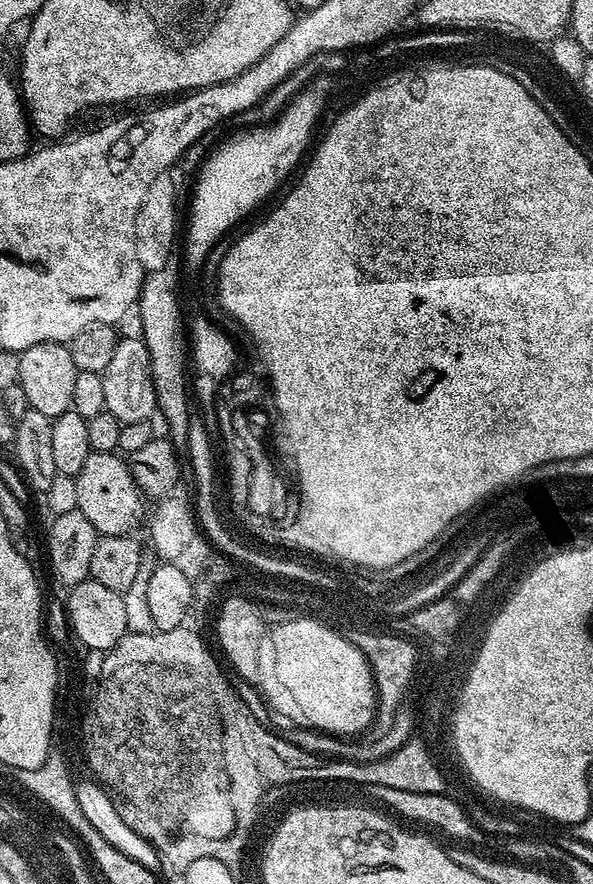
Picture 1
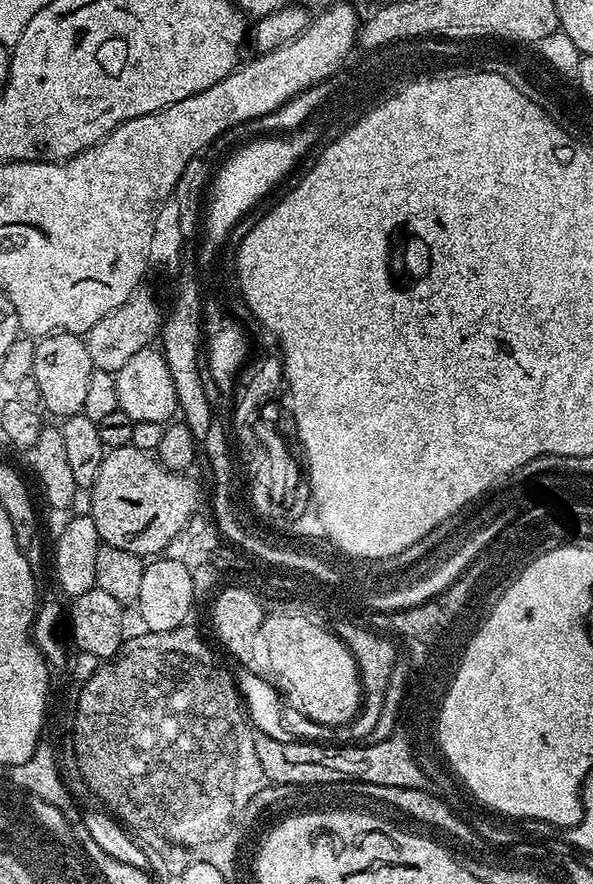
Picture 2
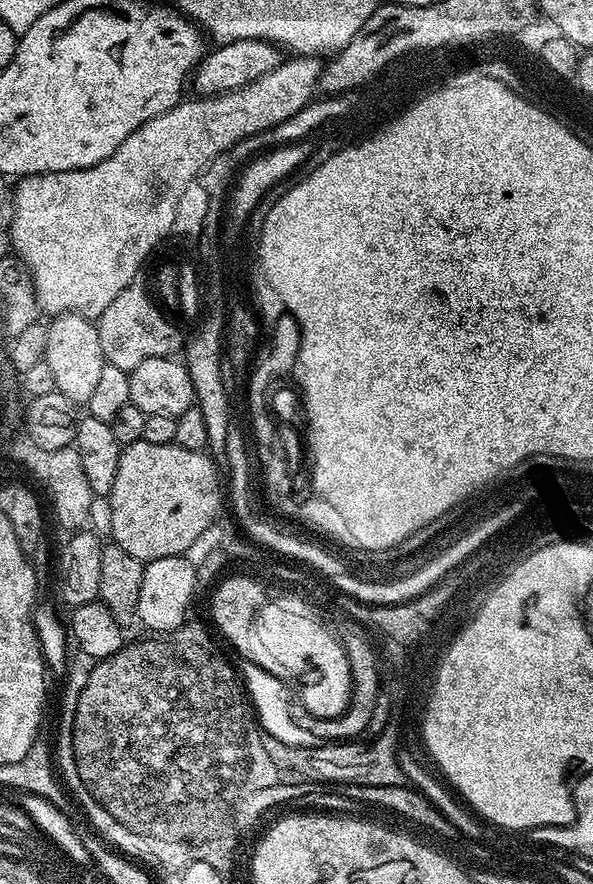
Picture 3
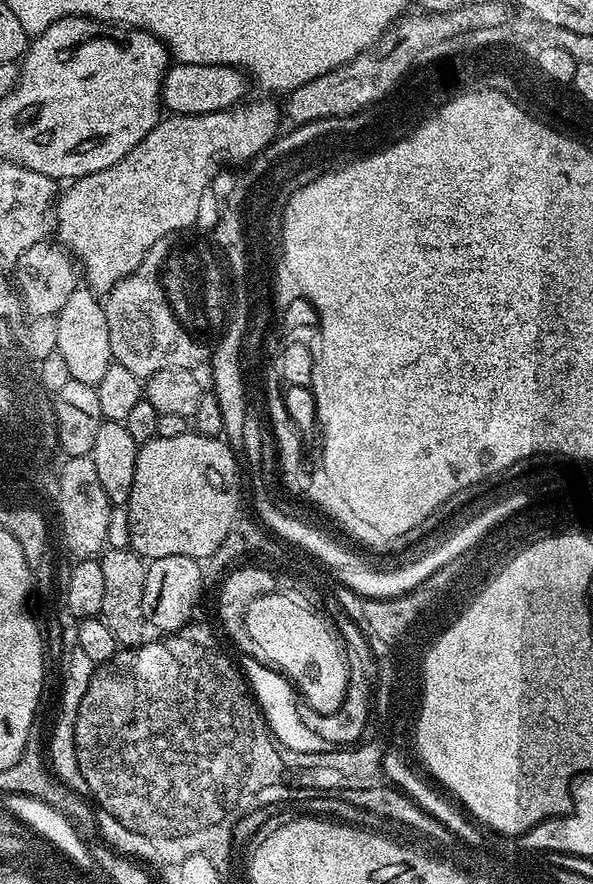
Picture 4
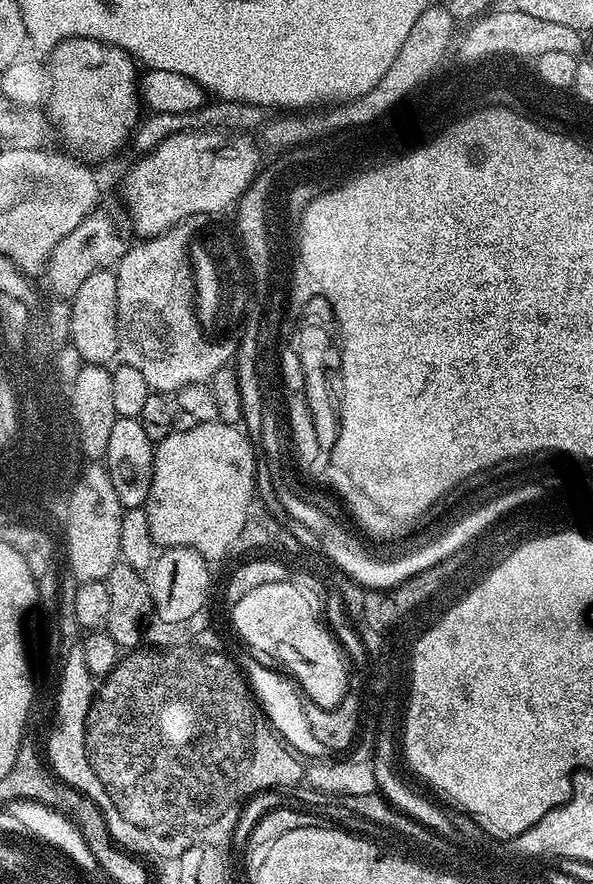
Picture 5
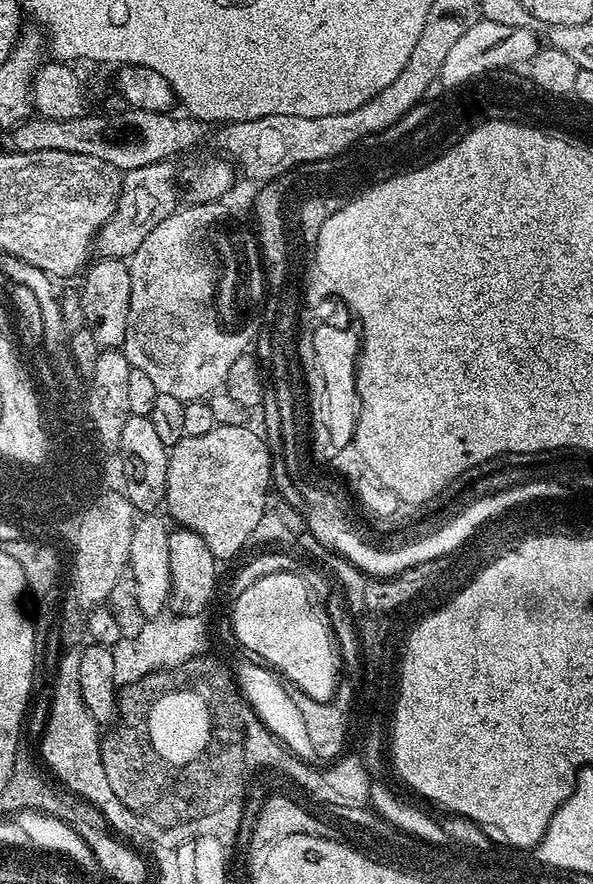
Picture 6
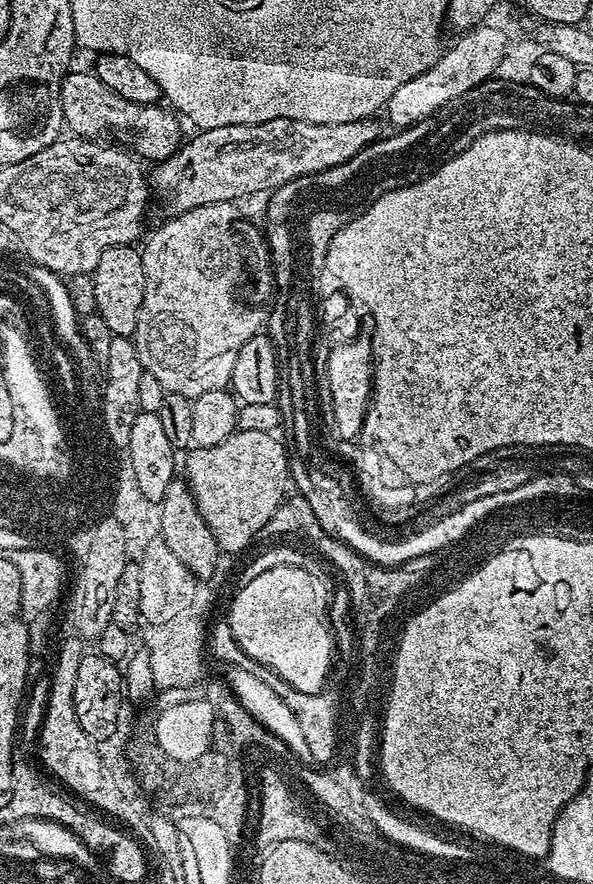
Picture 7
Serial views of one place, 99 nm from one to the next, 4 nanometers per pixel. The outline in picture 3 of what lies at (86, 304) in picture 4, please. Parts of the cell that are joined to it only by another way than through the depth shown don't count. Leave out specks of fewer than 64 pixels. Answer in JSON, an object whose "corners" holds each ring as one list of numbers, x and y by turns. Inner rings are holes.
{"corners":[[76,312,59,313,53,320,56,321,48,324,43,363,50,366,50,371,54,374,57,392,70,398,77,406,87,405,90,394,102,375,102,366,106,362,102,354,102,342,98,338,98,330,89,317,79,316]]}

